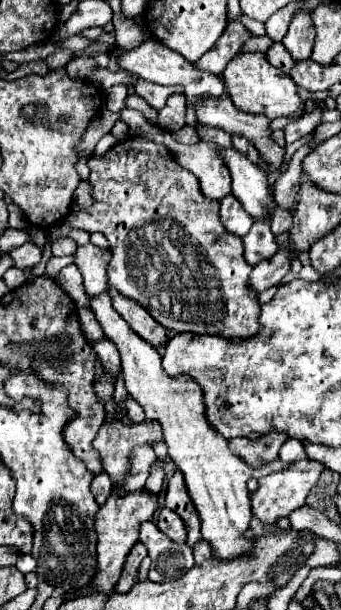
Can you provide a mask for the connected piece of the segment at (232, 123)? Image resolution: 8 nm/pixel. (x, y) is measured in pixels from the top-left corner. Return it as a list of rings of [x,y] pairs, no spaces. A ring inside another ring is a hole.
[[[222,96],[220,100],[198,100],[196,102],[196,116],[200,122],[218,126],[226,130],[228,134],[242,134],[248,138],[258,152],[270,162],[268,172],[278,170],[278,164],[282,164],[282,150],[272,138],[268,130],[268,118],[262,116],[250,116],[242,114],[240,110],[234,110],[228,96]]]

